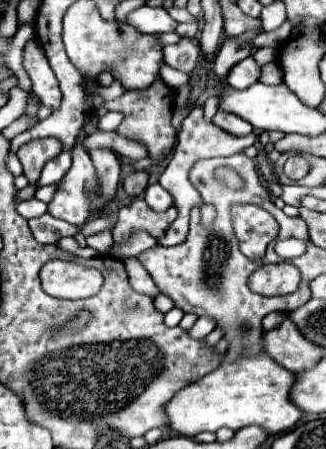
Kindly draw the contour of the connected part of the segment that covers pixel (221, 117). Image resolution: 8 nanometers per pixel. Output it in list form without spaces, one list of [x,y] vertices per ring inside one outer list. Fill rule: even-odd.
[[[216,112],[216,116],[212,118],[212,124],[220,126],[224,132],[236,134],[236,136],[248,136],[252,132],[252,126],[248,122],[244,122],[236,114],[228,114],[228,112]]]

